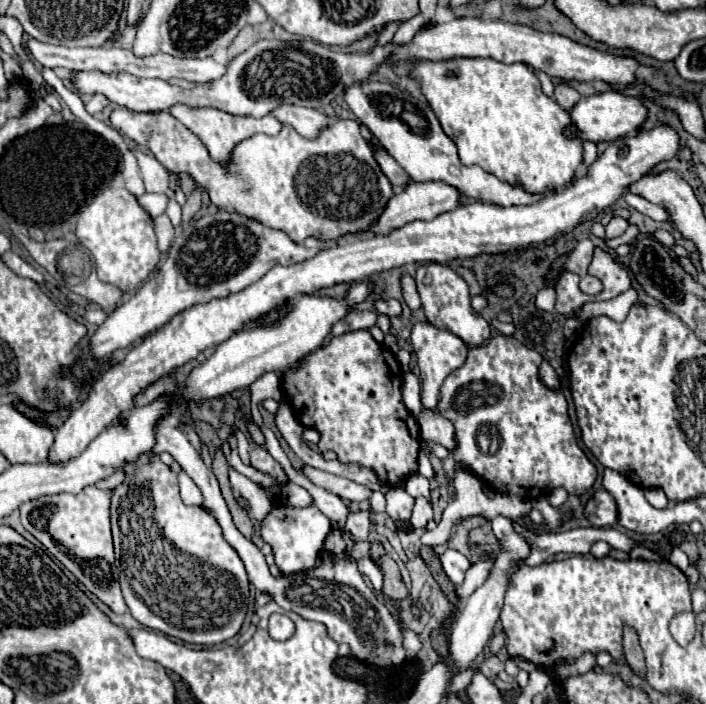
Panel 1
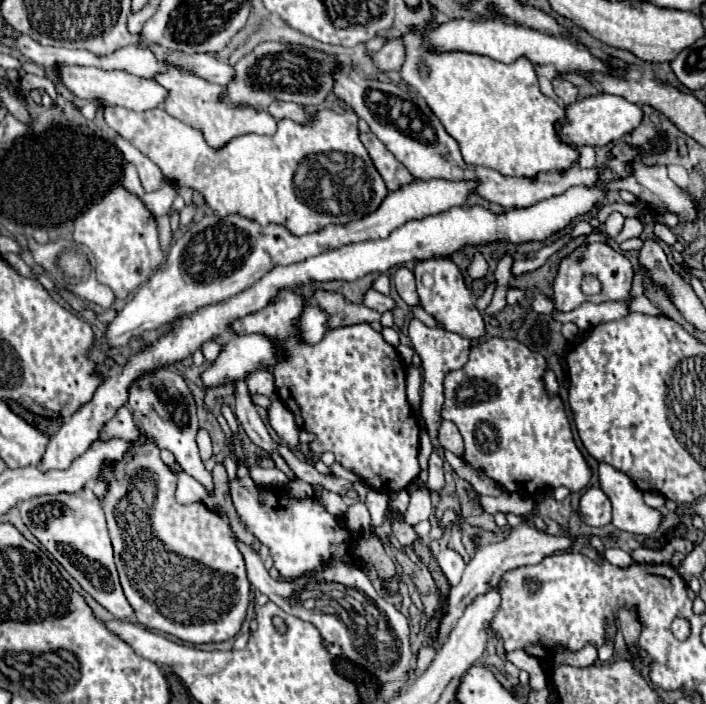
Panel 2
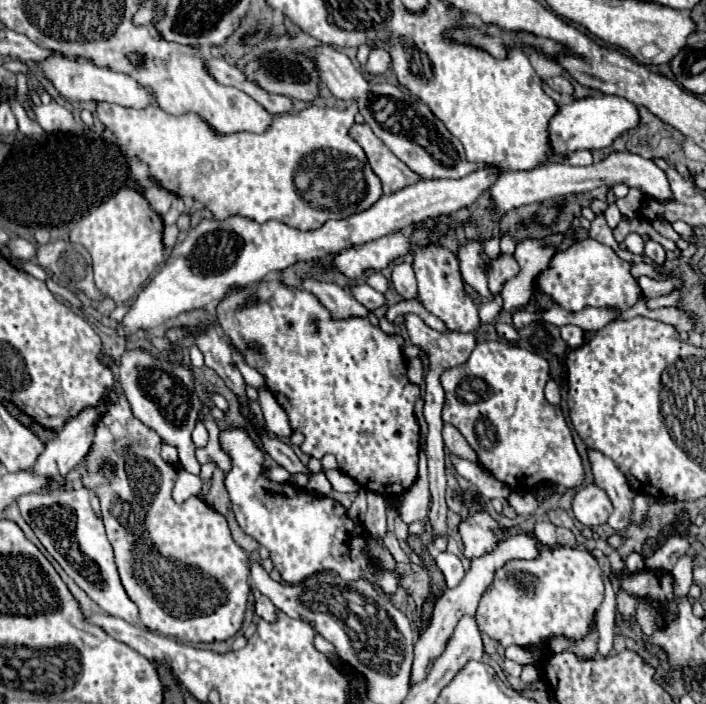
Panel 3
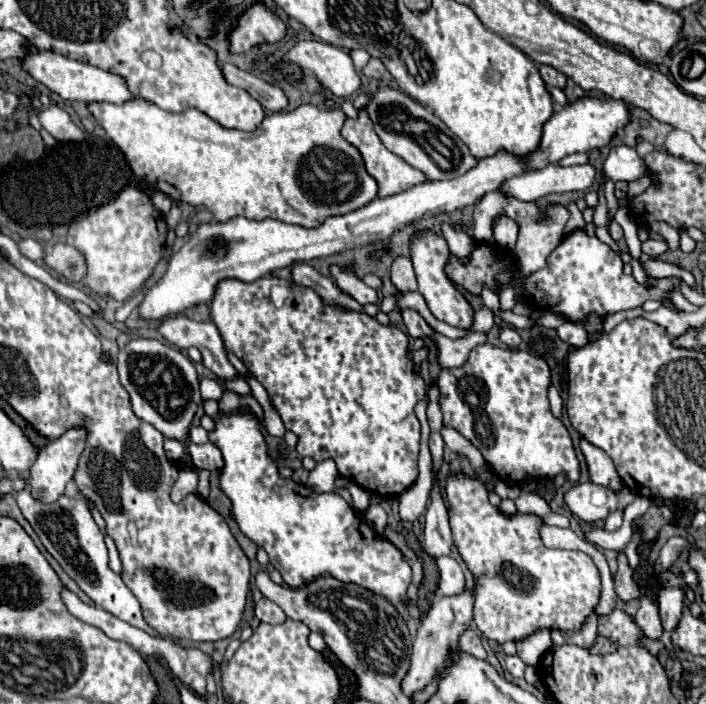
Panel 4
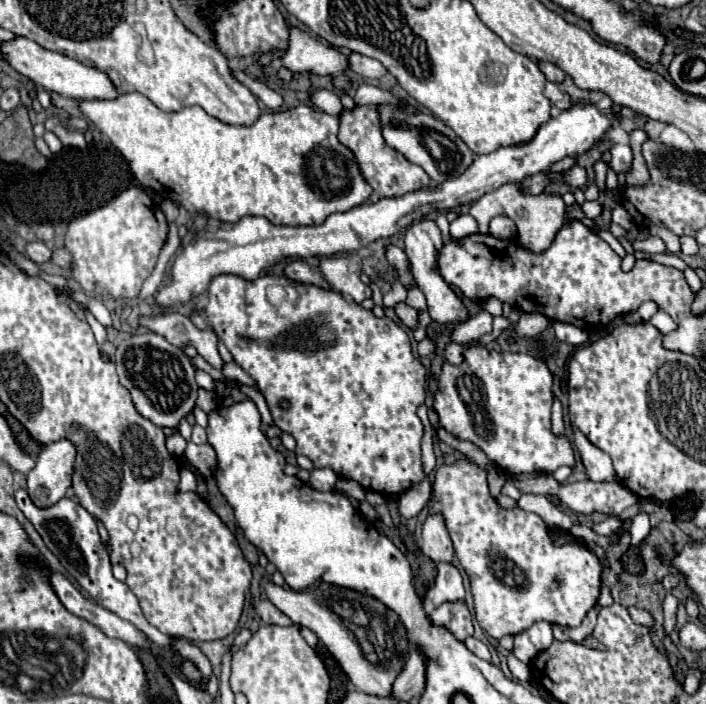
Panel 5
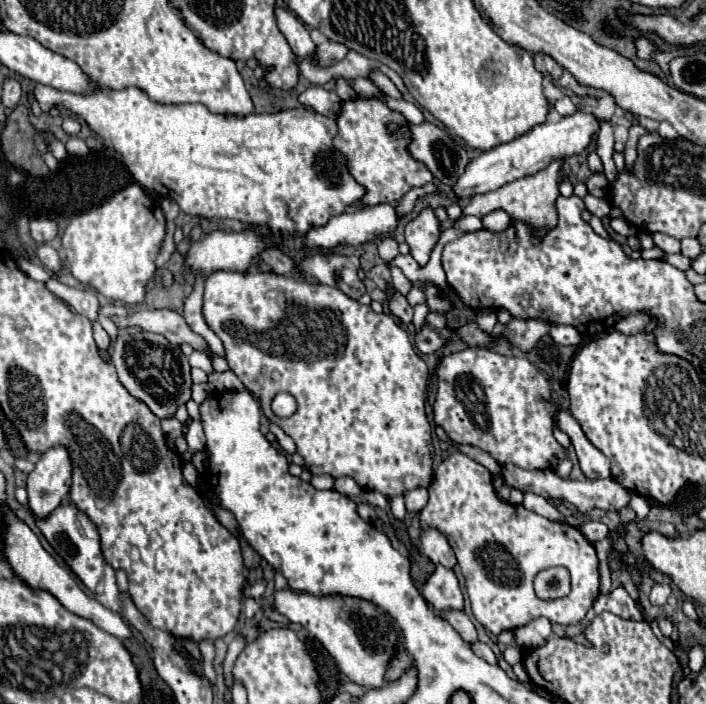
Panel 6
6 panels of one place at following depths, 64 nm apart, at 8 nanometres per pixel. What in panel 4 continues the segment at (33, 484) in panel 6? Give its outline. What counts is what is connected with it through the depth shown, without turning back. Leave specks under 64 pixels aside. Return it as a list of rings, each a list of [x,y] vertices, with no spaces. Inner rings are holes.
[[[72,428],[60,438],[50,440],[40,452],[30,468],[30,492],[40,502],[56,502],[66,484],[72,480],[78,456],[84,450],[84,430]]]

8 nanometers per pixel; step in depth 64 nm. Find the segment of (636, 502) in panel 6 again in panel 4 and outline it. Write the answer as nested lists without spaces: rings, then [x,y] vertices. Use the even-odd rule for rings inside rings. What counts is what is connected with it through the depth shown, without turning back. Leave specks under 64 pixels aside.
[[[640,529],[634,530],[630,542],[624,549],[624,552],[628,559],[628,563],[633,570],[638,568],[640,564],[640,558],[637,552],[637,548],[640,544],[640,538],[641,538],[641,530]]]

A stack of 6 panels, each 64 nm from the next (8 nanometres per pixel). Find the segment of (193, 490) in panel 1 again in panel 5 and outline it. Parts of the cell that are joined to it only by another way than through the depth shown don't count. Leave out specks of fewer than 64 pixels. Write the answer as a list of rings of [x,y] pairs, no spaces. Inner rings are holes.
[[[182,468],[180,472],[180,490],[196,490],[196,474],[192,468]]]

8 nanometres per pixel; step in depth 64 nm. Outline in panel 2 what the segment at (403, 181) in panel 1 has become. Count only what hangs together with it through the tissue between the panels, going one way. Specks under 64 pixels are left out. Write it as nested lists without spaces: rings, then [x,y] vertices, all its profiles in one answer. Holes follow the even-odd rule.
[[[360,132],[360,142],[368,150],[380,176],[384,178],[388,192],[394,192],[394,190],[402,188],[404,184],[414,182],[414,176],[408,172],[408,168],[404,168],[404,164],[400,164],[396,160],[396,156],[372,132]]]

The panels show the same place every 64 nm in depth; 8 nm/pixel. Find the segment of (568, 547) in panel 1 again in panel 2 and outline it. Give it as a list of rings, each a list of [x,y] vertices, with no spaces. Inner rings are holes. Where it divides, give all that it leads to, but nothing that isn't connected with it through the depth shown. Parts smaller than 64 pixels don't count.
[[[506,514],[506,520],[508,520],[510,526],[512,526],[510,536],[504,538],[502,542],[498,542],[498,544],[480,548],[480,550],[474,554],[474,558],[468,562],[460,584],[450,588],[450,594],[446,596],[446,606],[444,606],[444,610],[442,610],[442,614],[440,614],[440,624],[438,624],[438,630],[436,630],[436,634],[434,634],[434,638],[432,638],[432,642],[426,644],[424,648],[420,648],[418,654],[416,654],[416,676],[420,676],[420,674],[426,672],[426,668],[428,668],[430,662],[434,660],[438,648],[442,646],[442,642],[446,640],[446,636],[450,634],[450,630],[454,628],[454,624],[456,624],[458,618],[462,616],[462,612],[468,608],[468,604],[472,604],[476,596],[484,596],[486,592],[490,592],[492,588],[496,588],[498,582],[500,582],[500,576],[502,576],[506,570],[512,570],[512,568],[518,568],[518,566],[524,566],[524,564],[538,564],[544,556],[548,556],[548,554],[552,554],[552,552],[558,552],[558,550],[566,550],[566,548],[570,546],[570,540],[568,540],[568,538],[548,536],[548,534],[538,532],[536,528],[524,526],[524,522],[520,520],[520,516],[516,516],[516,514]]]

